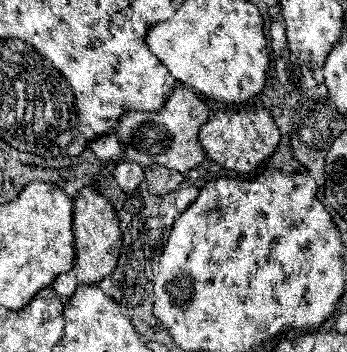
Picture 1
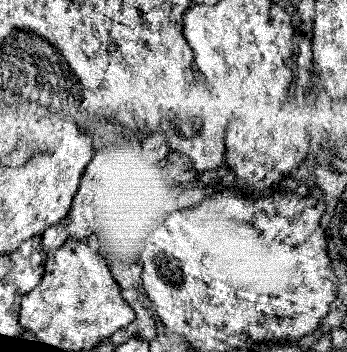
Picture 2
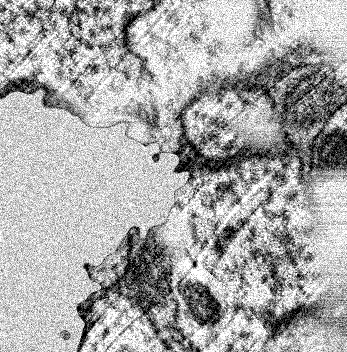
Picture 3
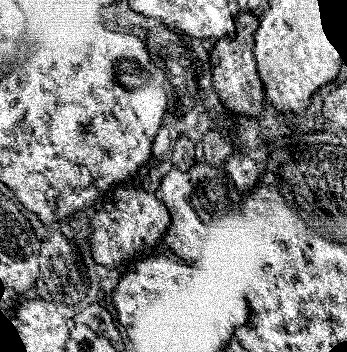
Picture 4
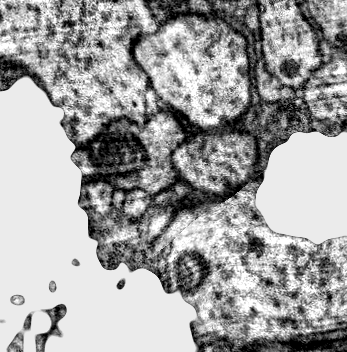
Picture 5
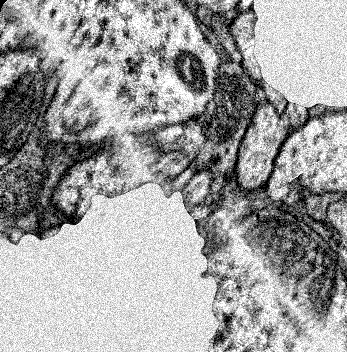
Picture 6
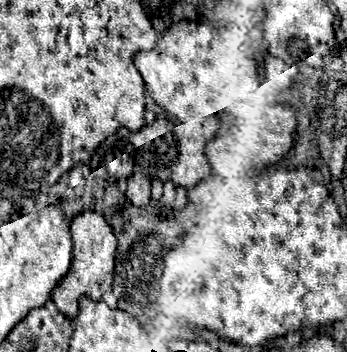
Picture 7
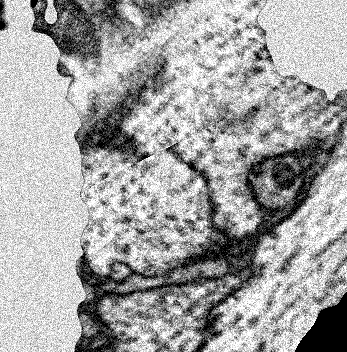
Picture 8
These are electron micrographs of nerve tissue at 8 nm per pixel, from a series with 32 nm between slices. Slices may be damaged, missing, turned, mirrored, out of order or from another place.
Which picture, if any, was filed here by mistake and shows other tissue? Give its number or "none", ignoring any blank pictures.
8

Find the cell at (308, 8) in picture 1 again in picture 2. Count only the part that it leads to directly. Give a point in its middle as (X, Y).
(343, 42)

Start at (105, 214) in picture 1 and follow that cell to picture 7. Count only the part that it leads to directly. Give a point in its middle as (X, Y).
(94, 246)

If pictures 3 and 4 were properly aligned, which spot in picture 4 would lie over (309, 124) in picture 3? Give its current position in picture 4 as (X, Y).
(53, 258)

